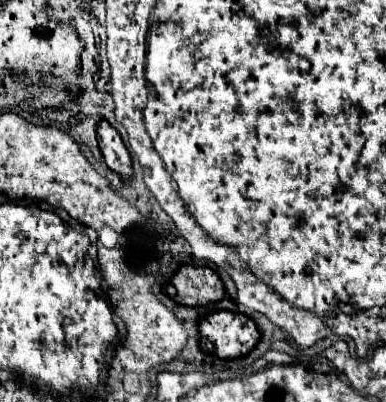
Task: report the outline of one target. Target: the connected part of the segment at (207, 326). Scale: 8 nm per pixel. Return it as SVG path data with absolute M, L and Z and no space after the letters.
M216 311L200 317L200 335L202 349L222 359L244 357L262 339L258 325L236 311Z

